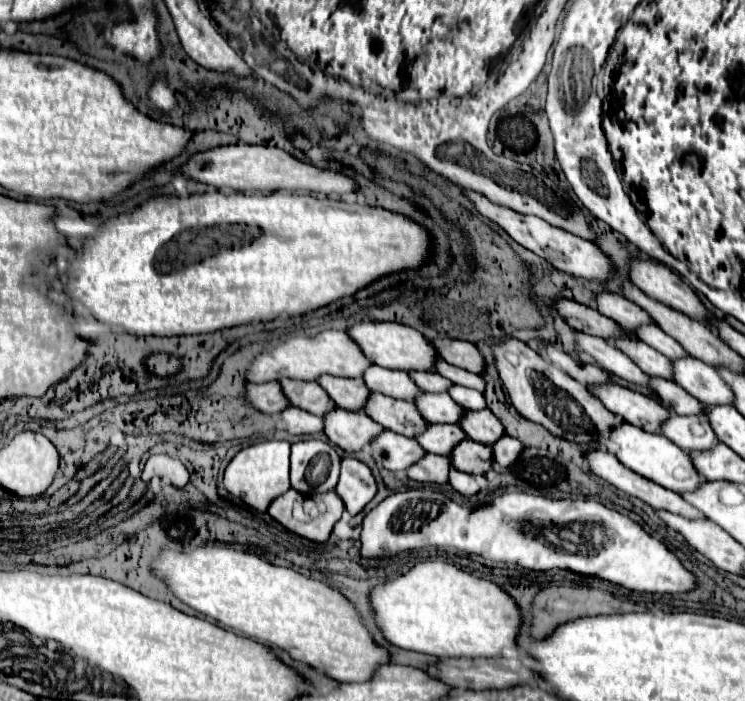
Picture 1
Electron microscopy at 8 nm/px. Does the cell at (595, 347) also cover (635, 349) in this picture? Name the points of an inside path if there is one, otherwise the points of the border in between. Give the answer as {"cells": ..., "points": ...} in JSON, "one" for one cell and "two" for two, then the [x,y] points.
{"cells":"two","points":[[612,342],[614,347],[622,350],[650,377]]}

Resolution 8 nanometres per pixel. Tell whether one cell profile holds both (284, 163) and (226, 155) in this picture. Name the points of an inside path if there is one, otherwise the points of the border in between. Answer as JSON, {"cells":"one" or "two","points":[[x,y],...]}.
{"cells":"one","points":[[255,151]]}

